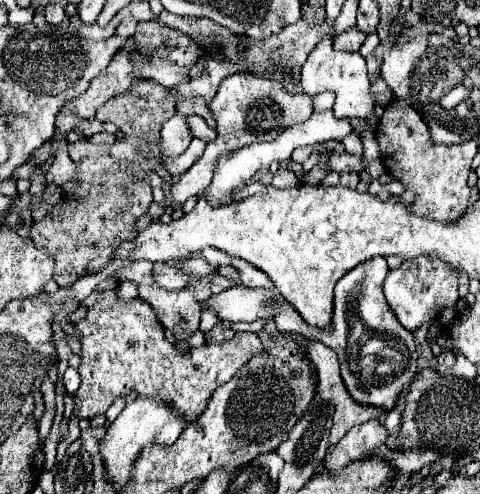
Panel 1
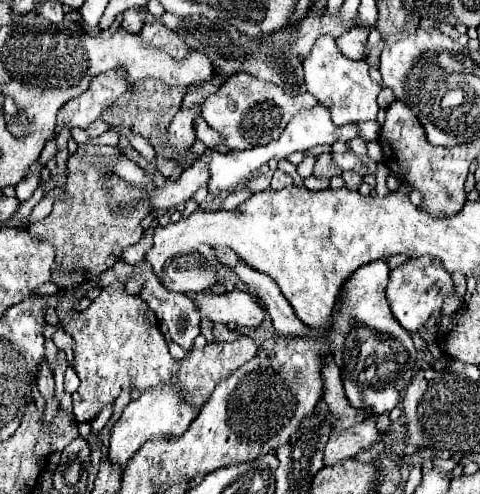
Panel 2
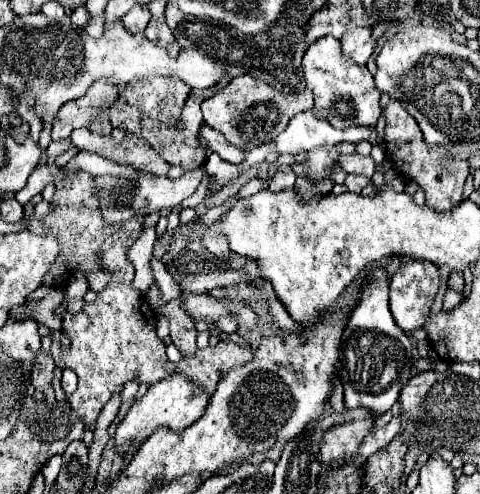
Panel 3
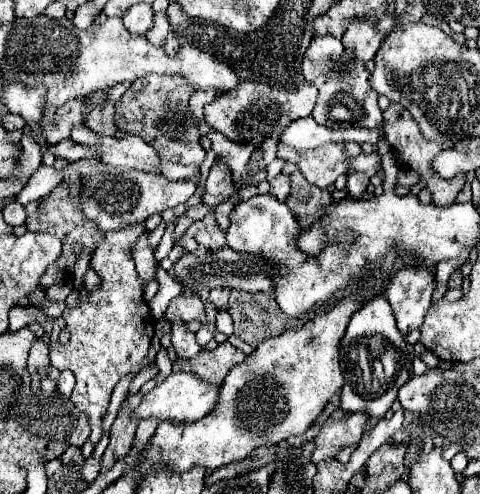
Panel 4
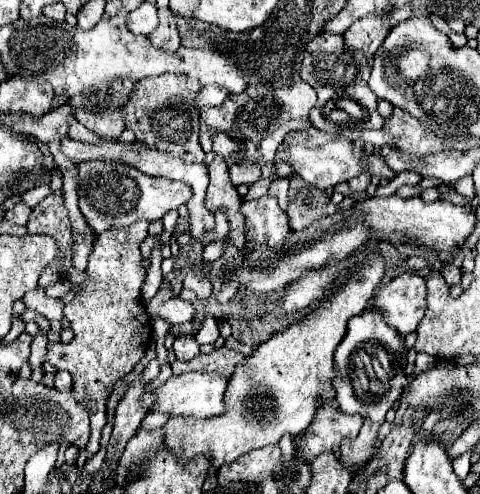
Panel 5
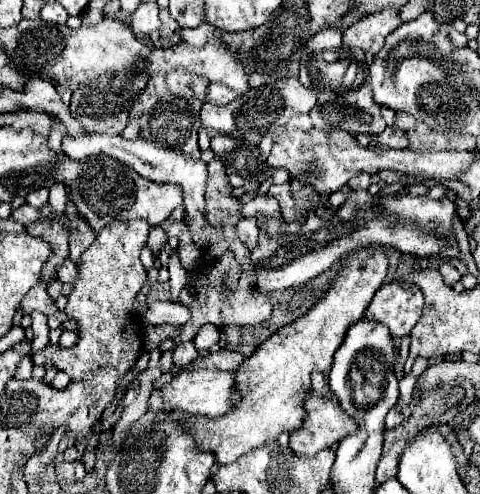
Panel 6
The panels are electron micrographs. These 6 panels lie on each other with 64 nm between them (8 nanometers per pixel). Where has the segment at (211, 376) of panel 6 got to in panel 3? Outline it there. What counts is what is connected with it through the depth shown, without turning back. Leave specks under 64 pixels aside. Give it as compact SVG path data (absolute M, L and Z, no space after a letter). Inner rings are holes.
M172 374L172 376L164 378L162 382L150 386L150 390L140 400L136 400L134 406L128 410L126 418L120 422L120 426L116 430L116 436L114 436L116 446L124 448L128 452L128 450L132 450L132 446L138 438L150 436L160 426L172 428L176 432L188 428L204 414L204 408L208 406L210 396L212 394L204 392L204 388L196 388L196 384L192 386L192 380L186 380L186 376Z

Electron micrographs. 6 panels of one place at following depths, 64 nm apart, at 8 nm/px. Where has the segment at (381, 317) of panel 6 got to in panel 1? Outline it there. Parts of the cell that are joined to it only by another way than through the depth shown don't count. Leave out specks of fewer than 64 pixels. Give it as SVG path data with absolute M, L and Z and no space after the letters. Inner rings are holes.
M420 256L414 260L402 262L402 266L396 270L390 270L384 282L384 296L390 308L394 310L396 318L400 320L400 324L406 330L414 332L424 322L436 318L440 308L448 304L454 306L458 302L458 272L448 268L448 264L444 264L442 260L436 260L436 258L430 260L428 256Z

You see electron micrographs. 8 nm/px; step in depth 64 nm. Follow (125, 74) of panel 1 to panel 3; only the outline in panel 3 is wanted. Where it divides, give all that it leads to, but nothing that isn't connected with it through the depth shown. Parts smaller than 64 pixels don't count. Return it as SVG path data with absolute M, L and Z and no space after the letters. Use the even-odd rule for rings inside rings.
M94 82L88 92L64 104L58 112L58 118L54 120L52 126L52 140L64 140L70 138L70 132L74 128L84 128L88 126L102 108L112 106L112 102L118 98L118 88L108 84L108 82Z

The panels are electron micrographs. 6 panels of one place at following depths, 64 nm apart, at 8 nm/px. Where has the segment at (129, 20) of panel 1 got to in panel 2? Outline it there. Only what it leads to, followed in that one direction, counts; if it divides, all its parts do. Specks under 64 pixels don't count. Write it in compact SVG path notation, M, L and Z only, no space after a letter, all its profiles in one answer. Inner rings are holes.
M132 8L132 10L124 12L122 28L124 28L126 32L138 34L138 32L142 30L142 26L144 26L144 18L146 18L146 14L144 14L144 10L142 10L142 8Z

